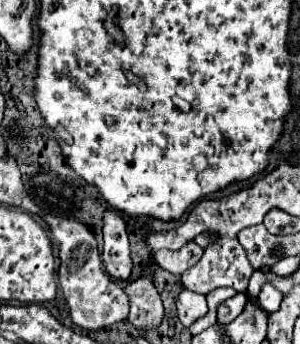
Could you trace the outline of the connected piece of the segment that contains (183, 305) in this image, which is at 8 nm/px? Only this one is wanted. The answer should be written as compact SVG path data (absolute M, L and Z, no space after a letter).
M185 288L177 297L177 313L183 325L191 325L193 321L207 314L207 312L202 312L201 295Z

